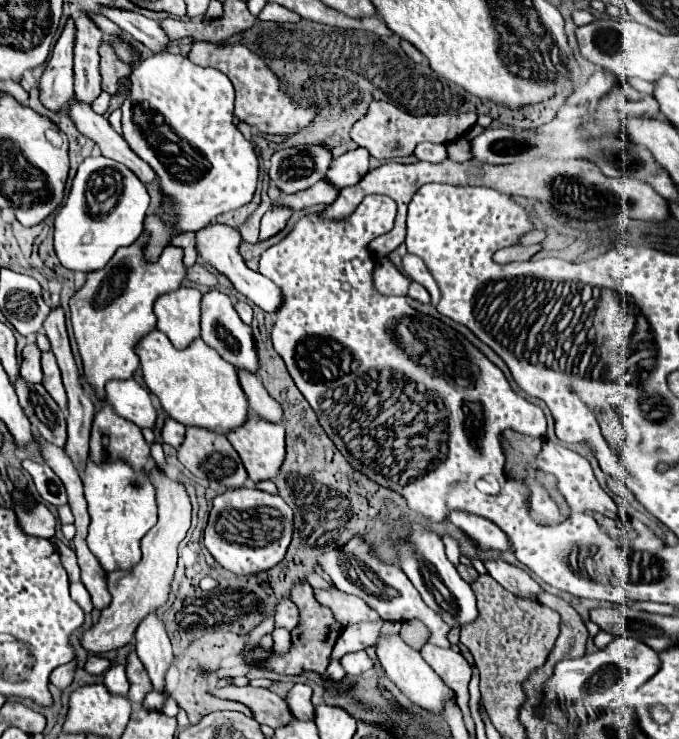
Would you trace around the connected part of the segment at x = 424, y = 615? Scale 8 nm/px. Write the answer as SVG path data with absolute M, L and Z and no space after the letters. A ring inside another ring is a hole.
M360 536L352 538L344 548L324 552L318 558L318 562L328 572L328 576L332 578L332 582L338 590L362 598L366 604L370 604L372 610L376 610L380 614L382 620L406 622L406 620L416 618L416 620L424 622L426 628L430 630L430 640L428 640L430 644L436 644L440 648L450 648L450 640L448 640L450 626L446 622L442 622L442 618L424 604L418 590L414 590L412 582L406 578L406 574L398 566L384 564L370 552L364 538L360 538Z

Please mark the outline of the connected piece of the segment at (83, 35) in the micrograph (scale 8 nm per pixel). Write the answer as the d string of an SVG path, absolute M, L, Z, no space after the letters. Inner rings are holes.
M84 14L76 16L76 46L74 46L74 92L82 102L92 102L100 92L100 70L98 50L102 44L102 32Z

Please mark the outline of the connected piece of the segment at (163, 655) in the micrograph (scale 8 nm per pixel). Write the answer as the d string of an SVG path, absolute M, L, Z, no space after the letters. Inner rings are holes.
M150 614L140 622L140 626L136 628L134 644L136 644L138 658L142 660L152 680L152 690L142 700L142 708L162 710L164 702L168 700L166 674L168 674L168 668L174 664L174 654L172 654L172 644L164 630L164 624L156 614Z

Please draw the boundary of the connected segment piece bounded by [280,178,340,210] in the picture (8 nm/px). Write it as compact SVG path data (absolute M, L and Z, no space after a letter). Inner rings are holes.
M322 178L320 182L316 182L312 188L302 190L298 194L282 194L280 196L280 204L288 206L292 210L302 210L306 206L314 206L314 204L332 204L338 196L338 188L330 186L330 182L326 182L326 178Z

